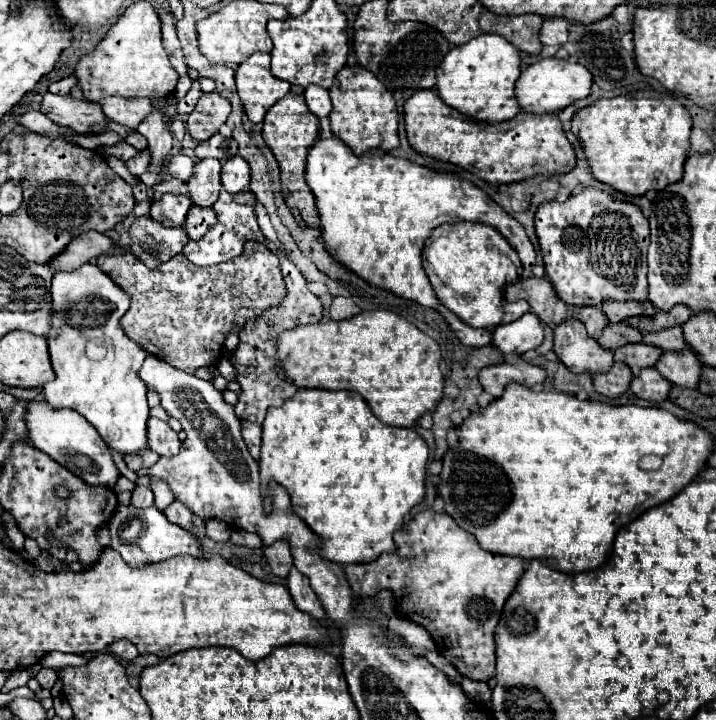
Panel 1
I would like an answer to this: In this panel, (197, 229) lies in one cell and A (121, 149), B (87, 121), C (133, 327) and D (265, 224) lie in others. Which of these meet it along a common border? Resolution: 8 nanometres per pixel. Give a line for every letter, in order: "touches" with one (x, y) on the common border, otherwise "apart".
A: apart
B: apart
C: apart
D: apart

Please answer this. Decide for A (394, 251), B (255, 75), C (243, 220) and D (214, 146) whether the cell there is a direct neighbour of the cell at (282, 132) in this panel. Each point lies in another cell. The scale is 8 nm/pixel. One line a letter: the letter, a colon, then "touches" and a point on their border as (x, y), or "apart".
A: touches (306, 156)
B: touches (272, 106)
C: apart
D: apart

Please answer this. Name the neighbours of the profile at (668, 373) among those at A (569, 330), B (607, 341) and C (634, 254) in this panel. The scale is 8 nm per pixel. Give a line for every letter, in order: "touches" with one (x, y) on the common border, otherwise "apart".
A: apart
B: apart
C: apart

